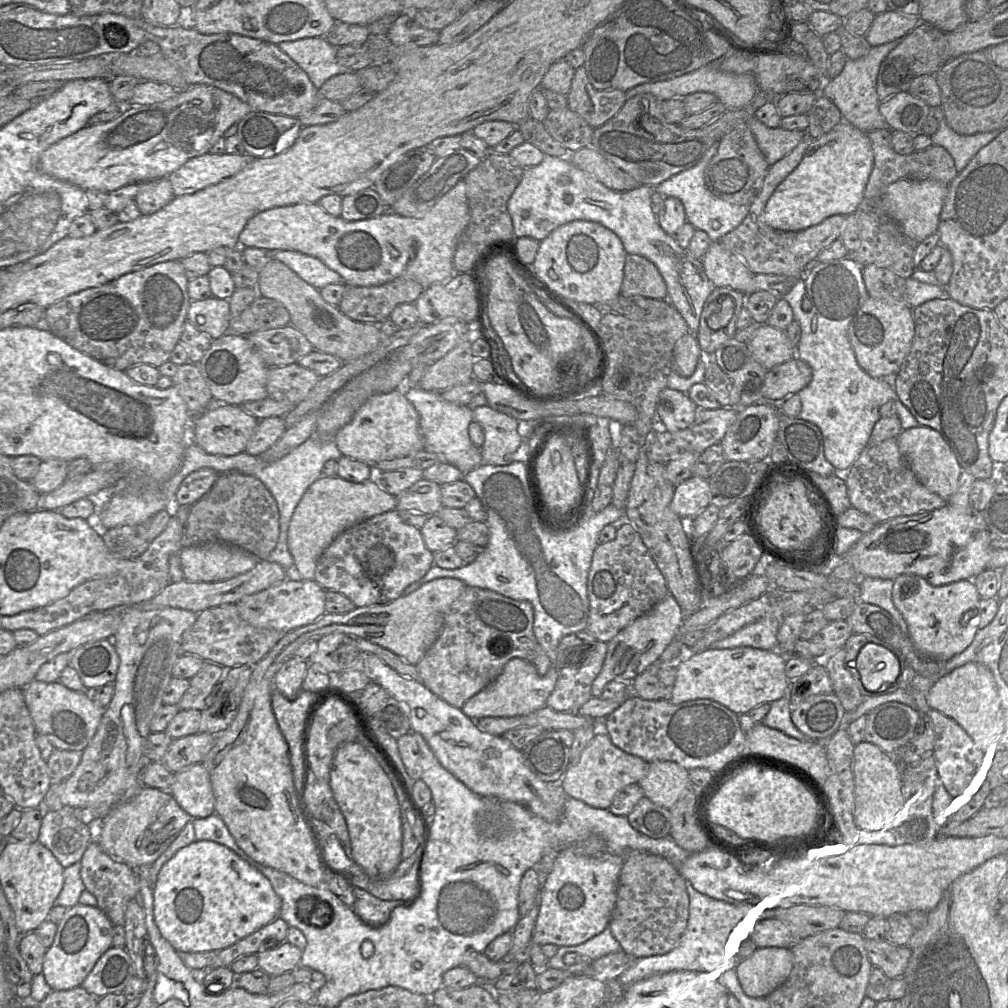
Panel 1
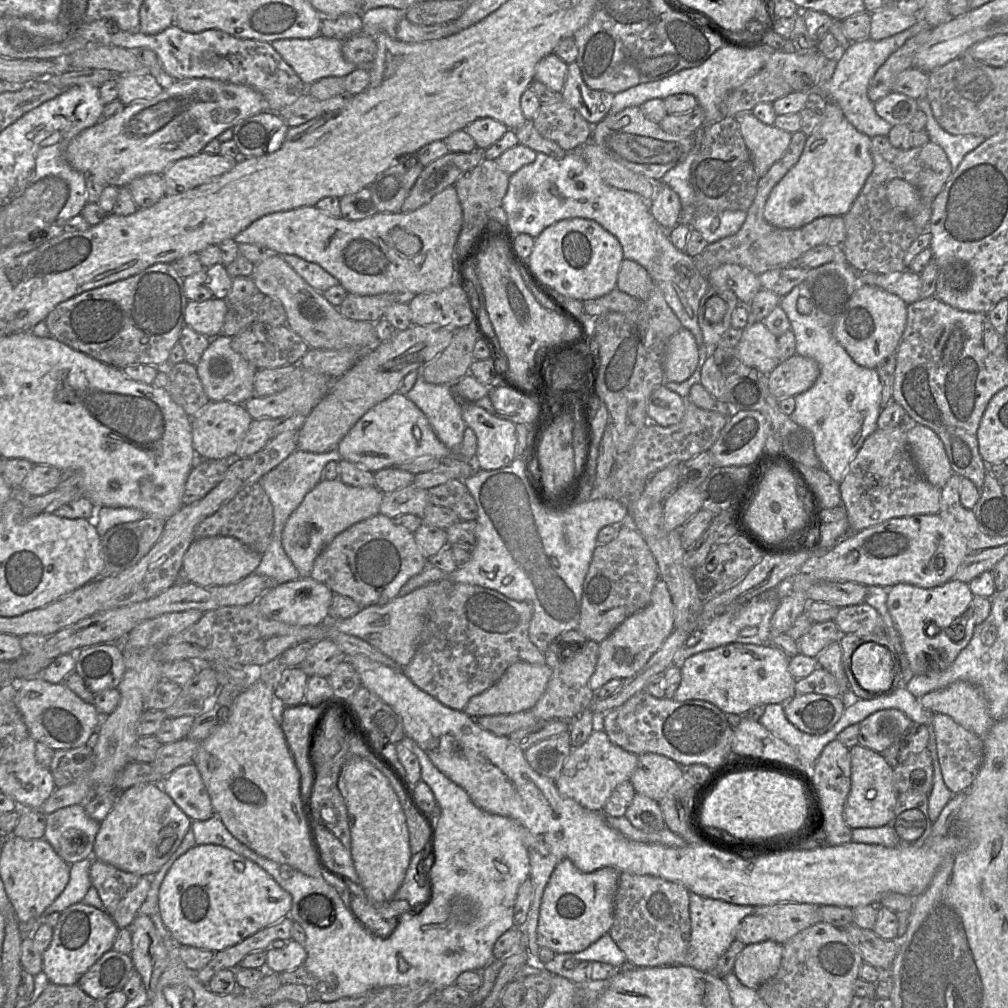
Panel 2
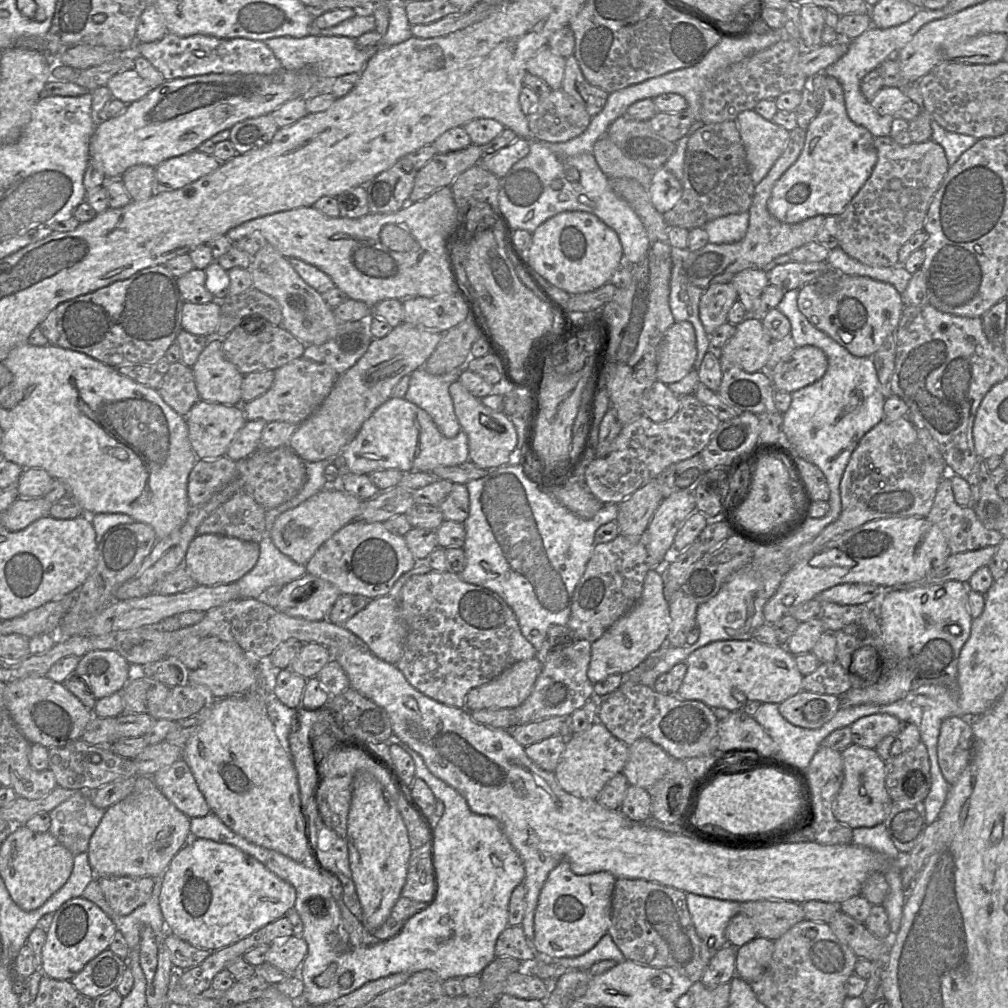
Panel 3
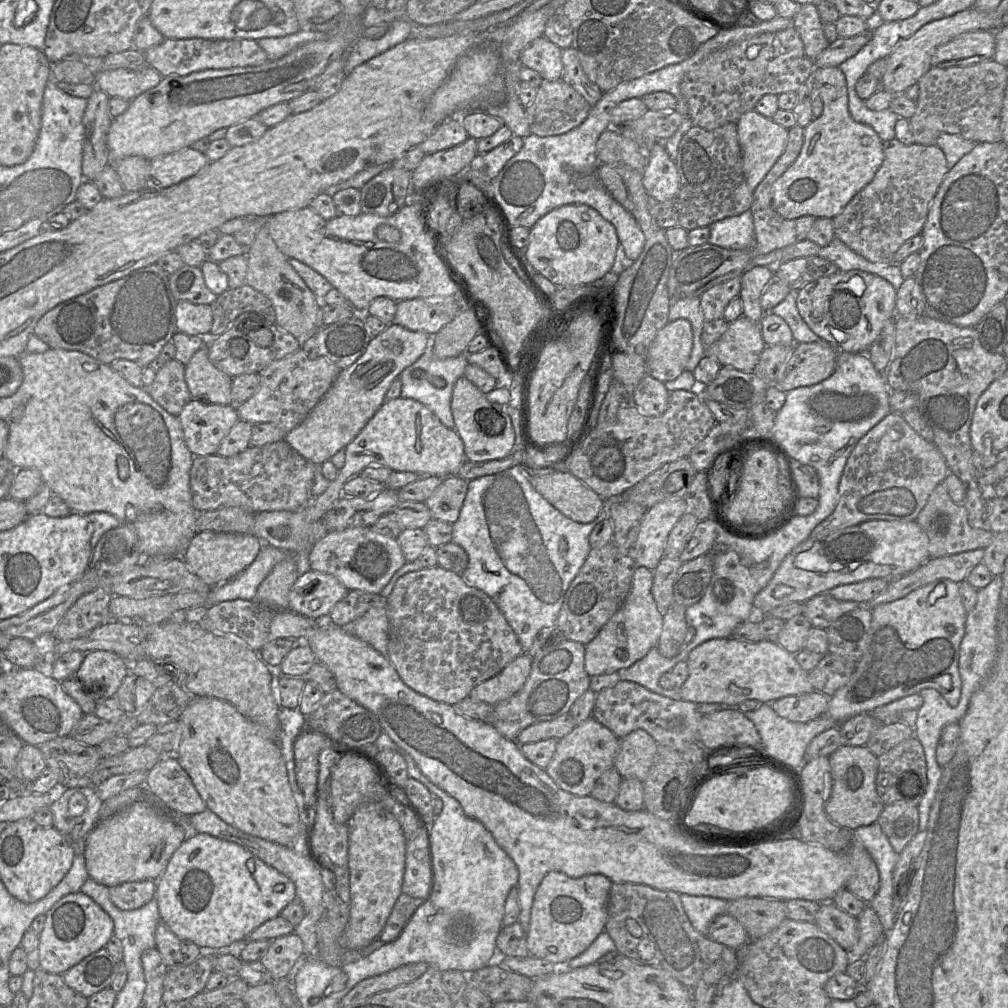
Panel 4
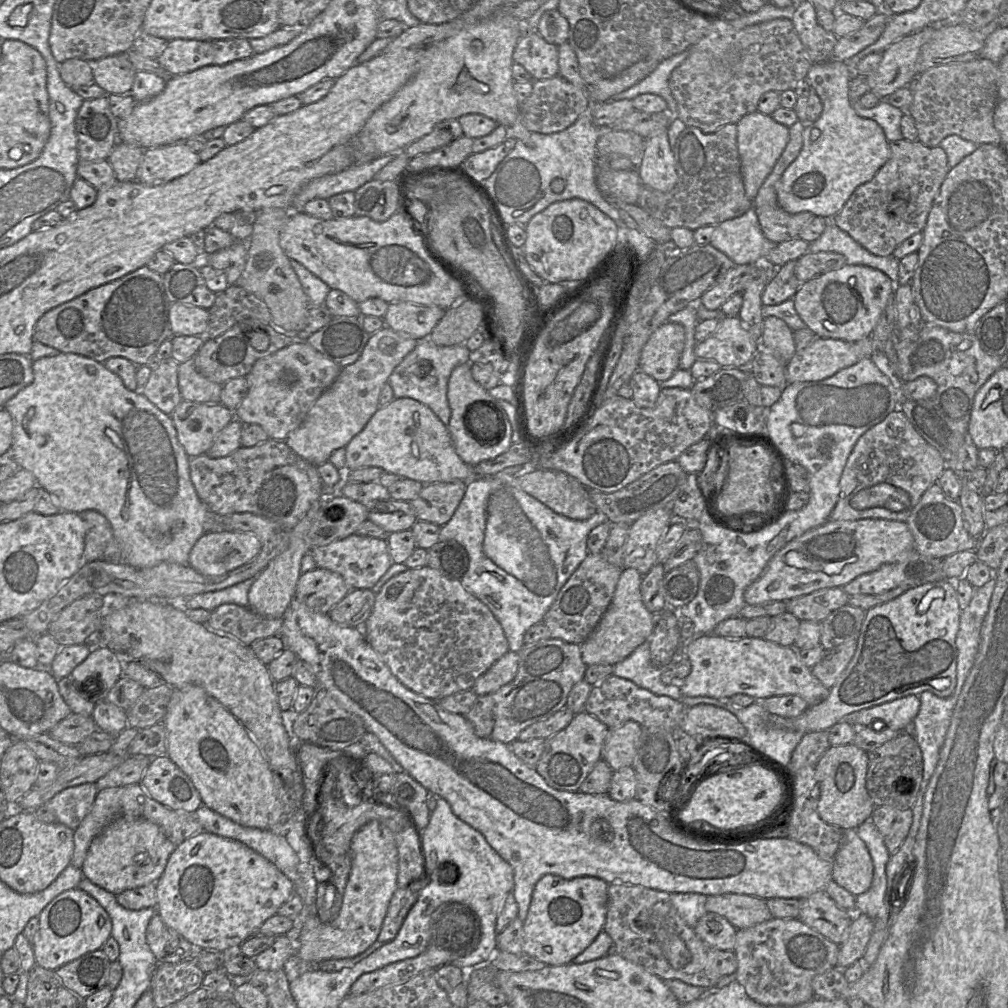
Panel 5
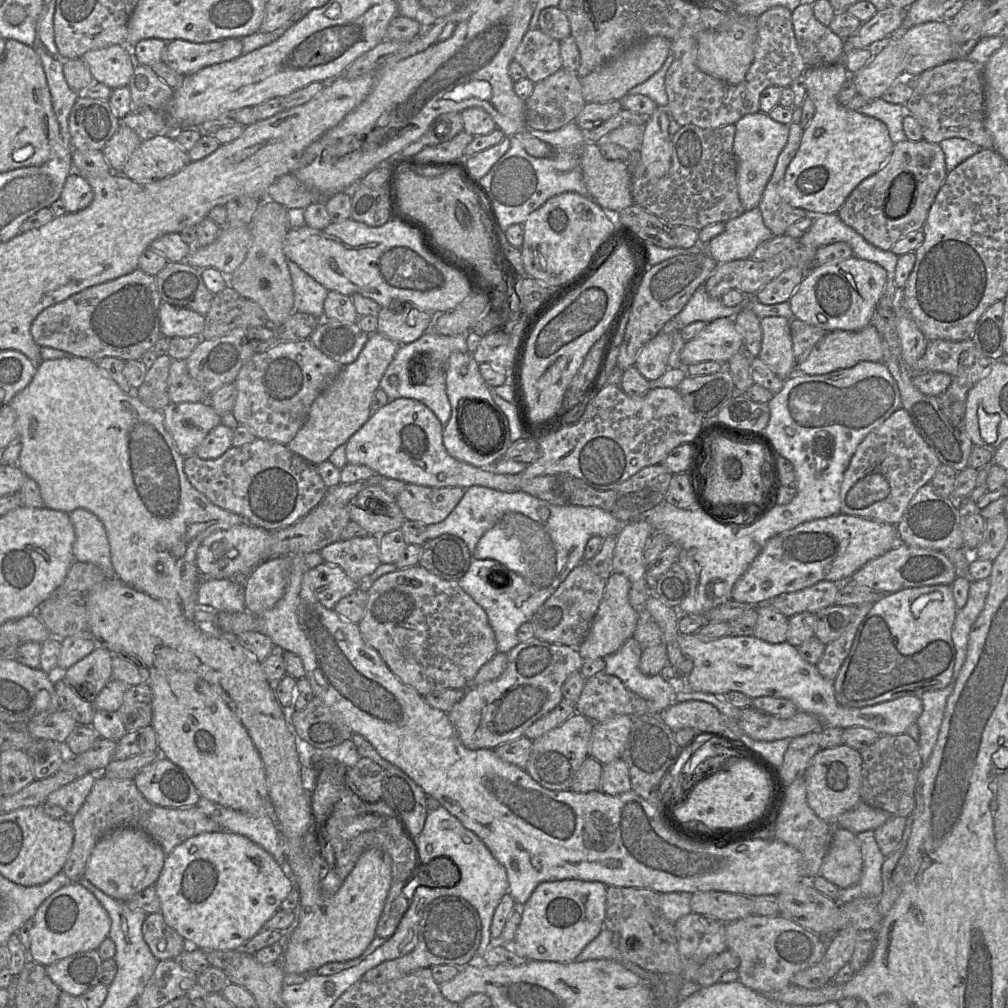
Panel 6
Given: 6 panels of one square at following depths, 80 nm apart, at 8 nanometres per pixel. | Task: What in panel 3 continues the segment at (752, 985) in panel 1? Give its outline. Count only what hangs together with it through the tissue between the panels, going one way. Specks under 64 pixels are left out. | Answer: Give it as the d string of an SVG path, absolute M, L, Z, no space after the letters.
M756 937L737 948L735 974L752 983L768 968L774 952L774 941Z

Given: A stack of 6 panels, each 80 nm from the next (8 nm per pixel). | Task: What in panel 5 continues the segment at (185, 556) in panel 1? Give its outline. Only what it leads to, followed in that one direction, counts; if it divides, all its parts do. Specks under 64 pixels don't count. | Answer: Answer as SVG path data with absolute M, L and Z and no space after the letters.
M208 532L191 549L188 565L205 576L222 576L250 562L262 546L252 533Z

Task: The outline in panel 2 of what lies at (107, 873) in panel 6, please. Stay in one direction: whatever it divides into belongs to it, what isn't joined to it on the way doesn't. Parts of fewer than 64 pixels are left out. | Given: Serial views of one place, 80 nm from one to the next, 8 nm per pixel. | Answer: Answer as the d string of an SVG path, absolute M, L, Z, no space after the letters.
M141 783L119 792L112 810L100 824L91 858L122 871L152 877L176 852L192 825L159 783Z

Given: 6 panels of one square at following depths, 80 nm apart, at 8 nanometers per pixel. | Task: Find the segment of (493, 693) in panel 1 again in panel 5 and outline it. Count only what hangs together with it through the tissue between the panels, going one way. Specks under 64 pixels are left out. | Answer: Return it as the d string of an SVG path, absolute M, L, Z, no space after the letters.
M508 651L476 680L471 690L477 696L498 691L502 686L510 683L515 678L518 664L518 652Z

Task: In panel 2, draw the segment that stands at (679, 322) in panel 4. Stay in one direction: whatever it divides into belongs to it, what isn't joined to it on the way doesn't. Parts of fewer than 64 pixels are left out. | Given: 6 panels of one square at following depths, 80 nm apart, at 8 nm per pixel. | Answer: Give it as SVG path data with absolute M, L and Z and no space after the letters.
M682 327L668 341L664 358L665 382L681 383L696 370L699 362L699 346L694 335Z

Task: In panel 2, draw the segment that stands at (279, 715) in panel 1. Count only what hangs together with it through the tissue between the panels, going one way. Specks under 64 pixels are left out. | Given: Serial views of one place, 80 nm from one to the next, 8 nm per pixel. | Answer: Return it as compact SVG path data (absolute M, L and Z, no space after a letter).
M307 703L288 706L283 712L280 724L300 772L301 801L305 805L306 816L313 816L310 797L316 780L309 737L314 723L324 712L325 710Z

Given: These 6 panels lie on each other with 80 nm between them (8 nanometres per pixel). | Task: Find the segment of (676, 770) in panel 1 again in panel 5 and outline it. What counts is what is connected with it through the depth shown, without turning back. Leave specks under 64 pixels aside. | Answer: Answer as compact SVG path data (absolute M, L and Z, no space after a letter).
M627 721L617 728L609 729L602 749L602 760L613 771L632 766L641 731L641 725L634 721Z

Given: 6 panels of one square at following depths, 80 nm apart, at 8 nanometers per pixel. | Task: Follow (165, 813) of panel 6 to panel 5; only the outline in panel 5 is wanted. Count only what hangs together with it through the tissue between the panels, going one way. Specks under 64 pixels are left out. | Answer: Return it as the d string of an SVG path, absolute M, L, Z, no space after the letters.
M140 783L100 789L91 811L86 815L78 828L74 830L74 852L71 865L82 868L93 839L98 836L110 822L118 817L147 819L160 826L167 838L176 846L193 835L204 831L201 823L197 819L196 811L187 812L184 810L171 809L152 798Z

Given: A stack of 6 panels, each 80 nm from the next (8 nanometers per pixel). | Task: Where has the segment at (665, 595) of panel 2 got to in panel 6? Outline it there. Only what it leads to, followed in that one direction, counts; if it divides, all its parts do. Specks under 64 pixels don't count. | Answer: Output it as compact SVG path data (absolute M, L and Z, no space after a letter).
M613 572L607 578L598 610L584 641L578 649L583 660L604 658L613 654L628 638L633 637L640 614L632 608L629 602L631 585L632 583L628 578L621 573Z

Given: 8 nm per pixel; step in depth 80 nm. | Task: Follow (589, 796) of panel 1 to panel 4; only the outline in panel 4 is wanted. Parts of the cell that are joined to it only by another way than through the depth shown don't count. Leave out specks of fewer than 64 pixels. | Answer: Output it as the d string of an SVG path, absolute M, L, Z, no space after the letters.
M591 716L558 740L554 755L545 771L562 790L576 796L589 796L599 777L614 767L618 750L619 738Z

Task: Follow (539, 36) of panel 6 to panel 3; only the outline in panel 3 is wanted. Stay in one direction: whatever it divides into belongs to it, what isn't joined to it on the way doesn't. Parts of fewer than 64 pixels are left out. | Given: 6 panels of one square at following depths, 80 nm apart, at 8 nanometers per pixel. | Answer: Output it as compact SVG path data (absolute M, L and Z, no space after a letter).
M544 46L527 61L526 70L545 81L551 90L559 90L562 89L565 60L553 53L549 46Z

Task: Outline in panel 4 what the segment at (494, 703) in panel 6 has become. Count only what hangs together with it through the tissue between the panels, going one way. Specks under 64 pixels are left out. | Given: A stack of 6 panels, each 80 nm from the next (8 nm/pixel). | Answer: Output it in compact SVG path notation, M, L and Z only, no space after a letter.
M563 640L538 652L532 658L531 671L522 689L493 706L492 723L489 724L495 727L503 737L516 740L519 733L528 726L569 713L573 703L590 689L590 676L585 670L584 657L585 645L572 640Z

